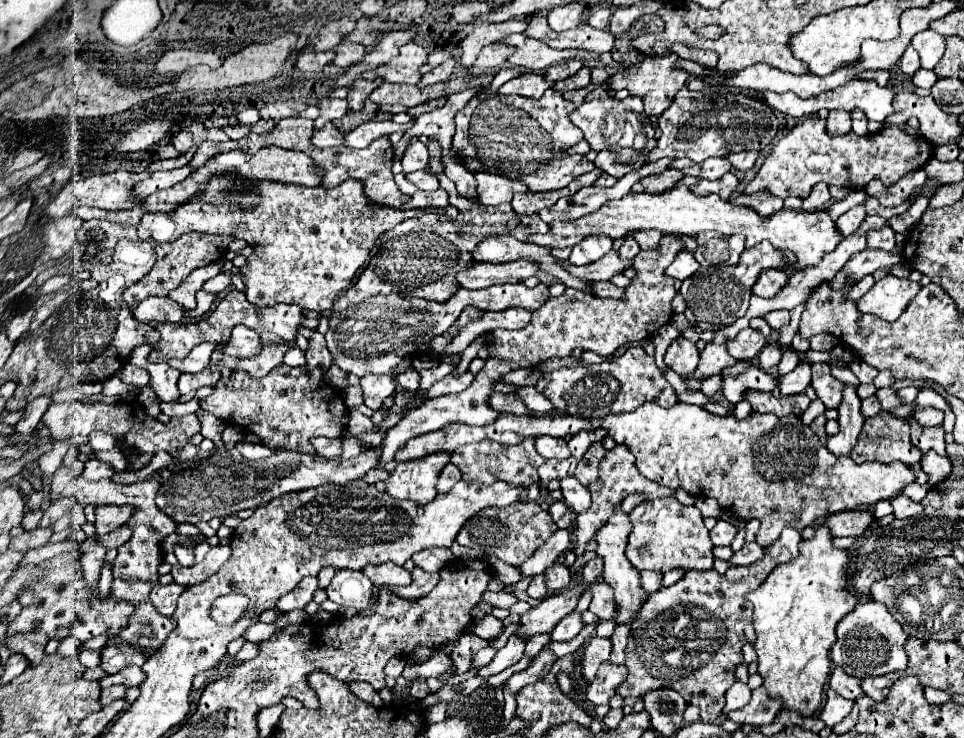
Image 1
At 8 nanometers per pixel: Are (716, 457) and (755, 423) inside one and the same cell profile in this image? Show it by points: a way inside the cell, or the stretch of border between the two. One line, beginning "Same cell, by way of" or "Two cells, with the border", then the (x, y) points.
Same cell, by way of (737, 451)

